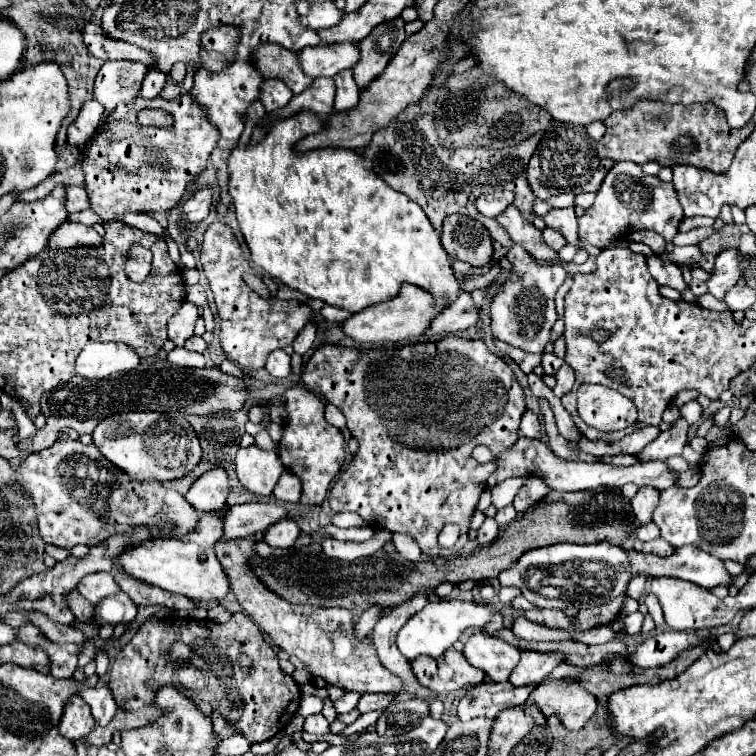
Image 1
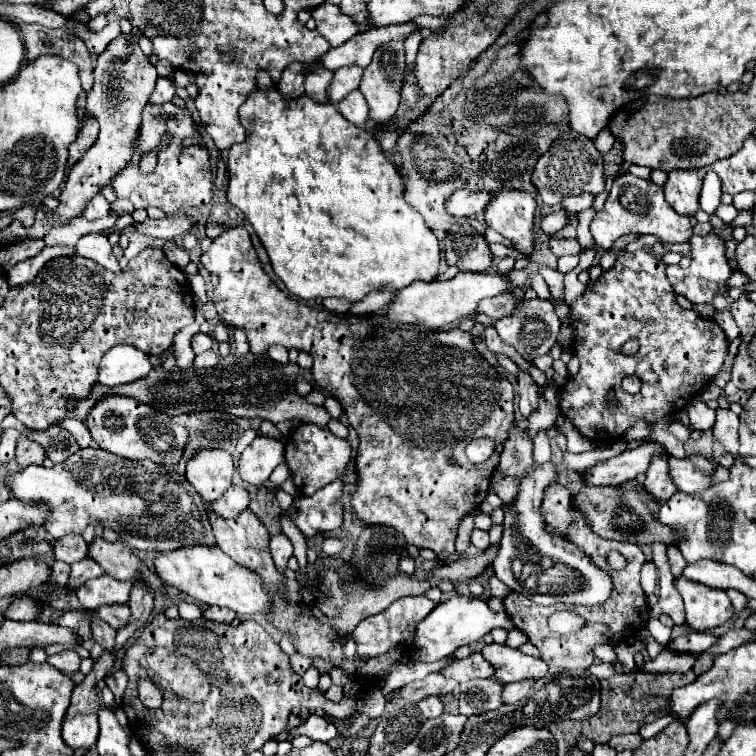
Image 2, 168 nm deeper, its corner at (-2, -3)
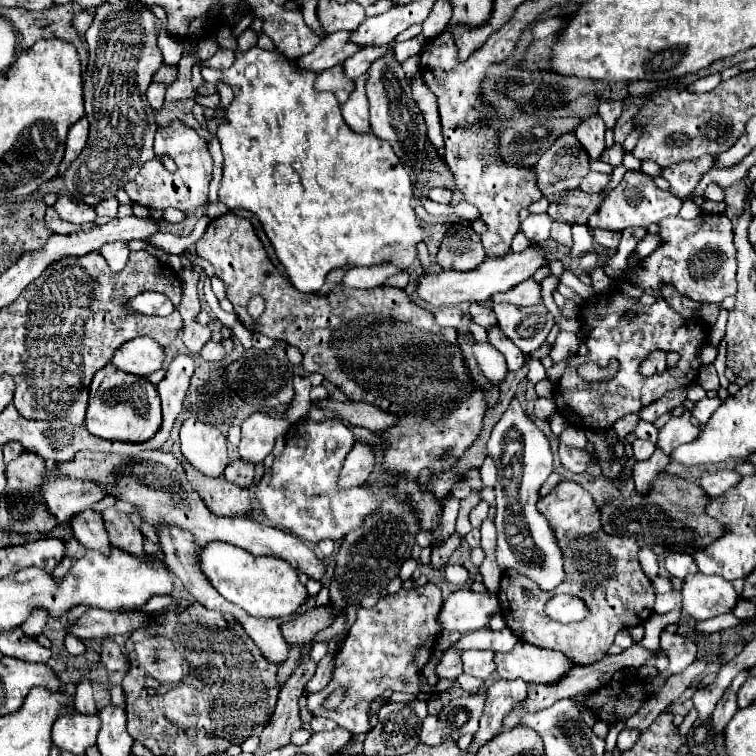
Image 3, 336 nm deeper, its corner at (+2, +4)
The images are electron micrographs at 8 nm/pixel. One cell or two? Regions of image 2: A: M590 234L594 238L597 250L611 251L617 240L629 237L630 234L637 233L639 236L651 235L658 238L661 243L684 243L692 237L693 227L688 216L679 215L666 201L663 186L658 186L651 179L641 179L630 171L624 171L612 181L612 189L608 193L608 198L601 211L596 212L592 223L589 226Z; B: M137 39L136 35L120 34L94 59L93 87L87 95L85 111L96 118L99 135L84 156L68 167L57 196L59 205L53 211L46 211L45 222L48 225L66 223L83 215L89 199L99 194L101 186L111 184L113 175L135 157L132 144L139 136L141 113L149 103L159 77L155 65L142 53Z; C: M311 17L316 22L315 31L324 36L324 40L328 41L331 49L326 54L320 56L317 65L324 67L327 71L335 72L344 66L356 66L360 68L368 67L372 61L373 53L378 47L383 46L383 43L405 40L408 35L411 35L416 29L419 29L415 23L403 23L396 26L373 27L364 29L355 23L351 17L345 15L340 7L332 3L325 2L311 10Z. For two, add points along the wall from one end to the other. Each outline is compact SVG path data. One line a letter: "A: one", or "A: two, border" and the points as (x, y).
A: one
B: one
C: two, border (362, 28), (338, 46), (331, 48)

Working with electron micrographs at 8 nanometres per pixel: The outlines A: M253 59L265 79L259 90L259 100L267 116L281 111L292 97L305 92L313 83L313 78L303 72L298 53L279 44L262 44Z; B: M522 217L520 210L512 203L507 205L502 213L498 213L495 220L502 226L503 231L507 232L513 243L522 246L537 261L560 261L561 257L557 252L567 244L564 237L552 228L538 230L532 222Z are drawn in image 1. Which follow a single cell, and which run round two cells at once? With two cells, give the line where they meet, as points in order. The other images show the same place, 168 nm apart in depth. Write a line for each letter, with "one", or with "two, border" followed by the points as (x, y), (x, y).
A: two, border (265, 79), (278, 76), (294, 95)
B: two, border (541, 231), (543, 241), (556, 253)

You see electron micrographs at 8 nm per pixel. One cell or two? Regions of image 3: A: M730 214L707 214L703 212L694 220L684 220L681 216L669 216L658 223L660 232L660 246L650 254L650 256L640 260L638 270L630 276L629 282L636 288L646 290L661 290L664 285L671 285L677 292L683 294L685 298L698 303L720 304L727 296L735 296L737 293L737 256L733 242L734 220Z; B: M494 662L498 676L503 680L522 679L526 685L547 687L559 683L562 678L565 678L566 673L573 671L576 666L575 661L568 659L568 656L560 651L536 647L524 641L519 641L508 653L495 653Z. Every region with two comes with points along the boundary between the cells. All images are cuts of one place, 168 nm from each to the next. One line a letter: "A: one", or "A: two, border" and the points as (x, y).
A: one
B: one

